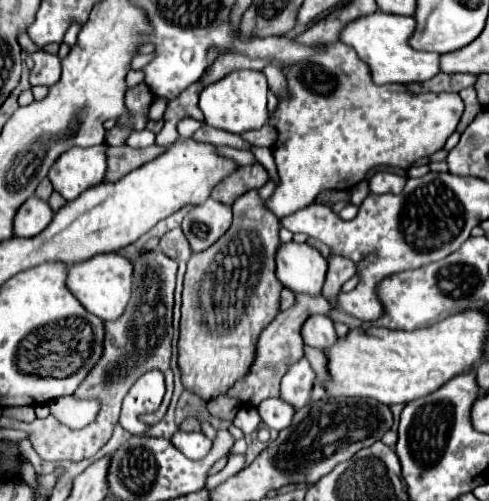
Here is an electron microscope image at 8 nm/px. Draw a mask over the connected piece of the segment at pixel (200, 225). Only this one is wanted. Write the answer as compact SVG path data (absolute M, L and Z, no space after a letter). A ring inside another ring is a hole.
M210 197L206 203L194 207L184 217L182 229L192 251L200 253L208 249L212 243L216 243L228 231L230 223L232 223L232 209Z

